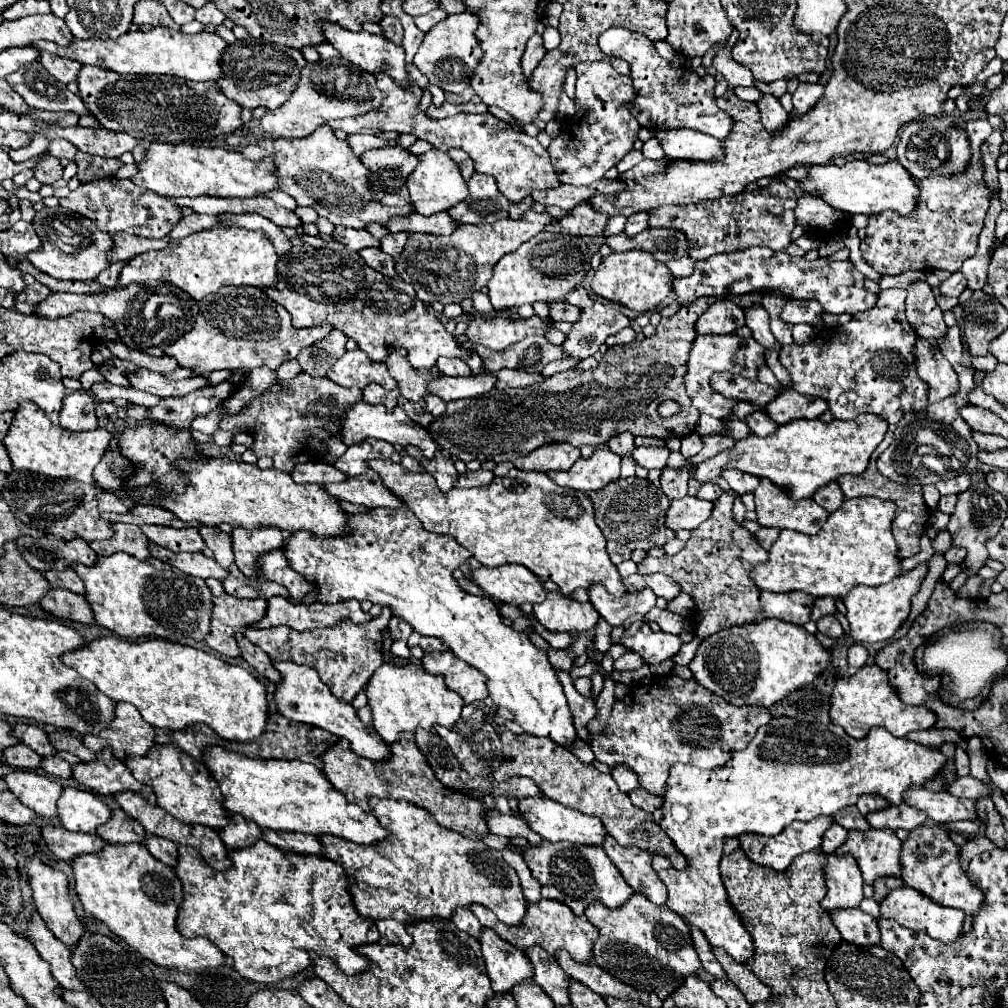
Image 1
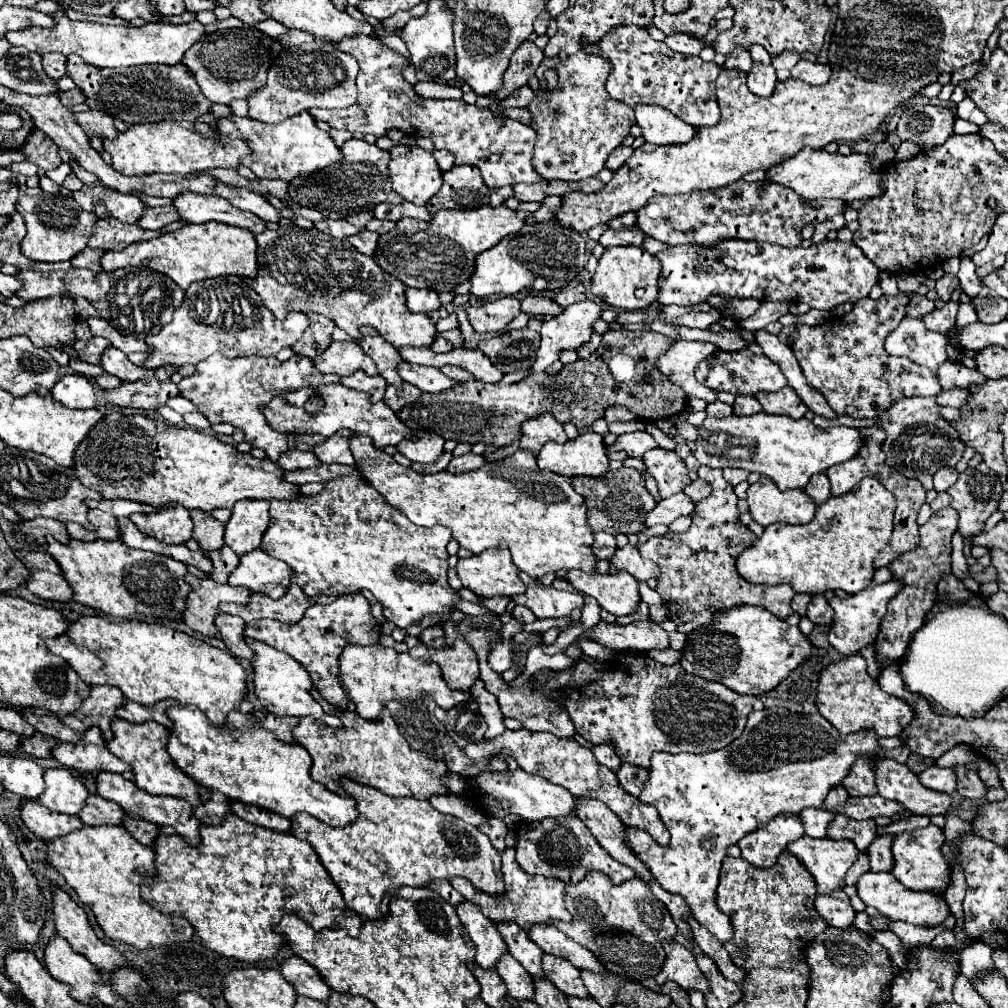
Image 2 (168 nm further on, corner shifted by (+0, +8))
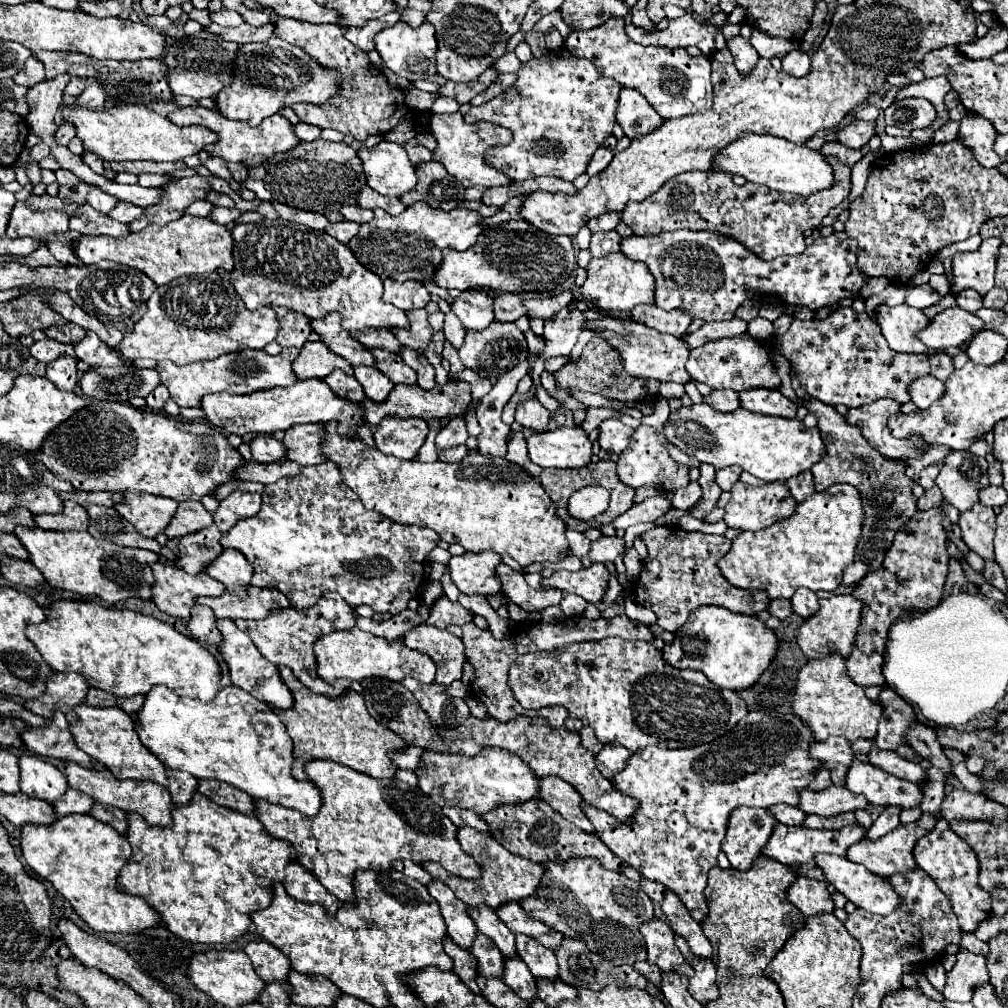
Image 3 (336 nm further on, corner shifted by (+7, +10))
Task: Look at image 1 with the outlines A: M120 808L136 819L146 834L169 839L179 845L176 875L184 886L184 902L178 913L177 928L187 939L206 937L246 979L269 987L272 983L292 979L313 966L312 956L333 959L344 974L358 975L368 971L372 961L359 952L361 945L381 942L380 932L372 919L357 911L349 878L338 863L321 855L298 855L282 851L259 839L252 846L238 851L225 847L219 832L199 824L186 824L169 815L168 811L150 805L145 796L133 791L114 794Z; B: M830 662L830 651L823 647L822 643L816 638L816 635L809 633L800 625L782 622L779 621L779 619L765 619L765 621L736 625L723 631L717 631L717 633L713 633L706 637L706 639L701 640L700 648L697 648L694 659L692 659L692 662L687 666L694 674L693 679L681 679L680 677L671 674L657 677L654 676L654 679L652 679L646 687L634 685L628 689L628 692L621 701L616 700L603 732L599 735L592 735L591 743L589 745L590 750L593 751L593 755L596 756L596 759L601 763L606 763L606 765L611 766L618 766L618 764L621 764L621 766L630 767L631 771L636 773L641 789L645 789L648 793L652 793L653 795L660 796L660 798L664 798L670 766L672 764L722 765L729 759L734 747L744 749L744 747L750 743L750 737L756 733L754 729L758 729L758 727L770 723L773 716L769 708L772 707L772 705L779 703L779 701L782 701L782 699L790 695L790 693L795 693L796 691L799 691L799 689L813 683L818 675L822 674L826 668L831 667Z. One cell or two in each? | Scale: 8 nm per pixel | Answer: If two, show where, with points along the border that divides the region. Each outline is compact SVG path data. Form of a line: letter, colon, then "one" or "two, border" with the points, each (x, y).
A: two, border (179, 845), (193, 846), (217, 870), (226, 870), (231, 866), (231, 851)
B: two, border (693, 679), (736, 706), (761, 705), (768, 708)

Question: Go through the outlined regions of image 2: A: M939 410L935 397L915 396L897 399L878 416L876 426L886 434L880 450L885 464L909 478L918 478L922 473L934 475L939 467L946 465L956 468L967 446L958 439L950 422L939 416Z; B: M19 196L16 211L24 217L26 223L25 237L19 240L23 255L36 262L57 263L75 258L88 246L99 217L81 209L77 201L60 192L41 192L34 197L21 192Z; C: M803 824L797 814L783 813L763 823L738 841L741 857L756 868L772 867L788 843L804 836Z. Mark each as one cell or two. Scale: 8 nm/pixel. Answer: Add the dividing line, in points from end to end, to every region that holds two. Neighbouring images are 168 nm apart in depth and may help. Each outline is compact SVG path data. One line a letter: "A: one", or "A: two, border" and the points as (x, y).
A: one
B: one
C: one

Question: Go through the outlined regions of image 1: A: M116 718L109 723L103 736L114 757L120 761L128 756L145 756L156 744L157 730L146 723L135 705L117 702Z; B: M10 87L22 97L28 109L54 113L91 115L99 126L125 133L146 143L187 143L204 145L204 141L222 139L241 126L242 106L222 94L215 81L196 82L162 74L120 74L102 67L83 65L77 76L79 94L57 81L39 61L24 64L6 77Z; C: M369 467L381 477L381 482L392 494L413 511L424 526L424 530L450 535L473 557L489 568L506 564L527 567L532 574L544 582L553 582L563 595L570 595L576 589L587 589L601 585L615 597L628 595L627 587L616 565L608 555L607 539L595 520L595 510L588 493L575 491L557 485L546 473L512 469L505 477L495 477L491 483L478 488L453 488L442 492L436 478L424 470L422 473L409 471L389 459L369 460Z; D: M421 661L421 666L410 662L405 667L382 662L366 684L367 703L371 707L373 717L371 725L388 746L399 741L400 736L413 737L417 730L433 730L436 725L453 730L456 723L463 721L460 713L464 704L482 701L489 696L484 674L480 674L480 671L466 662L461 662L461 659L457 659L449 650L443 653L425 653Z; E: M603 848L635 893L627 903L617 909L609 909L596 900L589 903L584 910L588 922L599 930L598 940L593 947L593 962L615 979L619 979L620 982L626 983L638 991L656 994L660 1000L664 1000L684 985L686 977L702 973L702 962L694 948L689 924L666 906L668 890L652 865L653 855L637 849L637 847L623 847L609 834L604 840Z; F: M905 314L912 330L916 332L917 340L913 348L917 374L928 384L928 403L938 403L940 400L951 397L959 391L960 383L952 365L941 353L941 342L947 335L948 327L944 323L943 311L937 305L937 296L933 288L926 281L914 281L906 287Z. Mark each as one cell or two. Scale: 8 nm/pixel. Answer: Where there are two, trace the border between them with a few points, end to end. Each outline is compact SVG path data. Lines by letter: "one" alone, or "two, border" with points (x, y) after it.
A: one
B: two, border (79, 94), (79, 97), (93, 115)
C: one
D: two, border (421, 666), (435, 674), (439, 674), (444, 682), (465, 703)
E: two, border (635, 893), (640, 892), (652, 902), (658, 905), (665, 905)
F: two, border (917, 338), (924, 338), (933, 348), (940, 350)

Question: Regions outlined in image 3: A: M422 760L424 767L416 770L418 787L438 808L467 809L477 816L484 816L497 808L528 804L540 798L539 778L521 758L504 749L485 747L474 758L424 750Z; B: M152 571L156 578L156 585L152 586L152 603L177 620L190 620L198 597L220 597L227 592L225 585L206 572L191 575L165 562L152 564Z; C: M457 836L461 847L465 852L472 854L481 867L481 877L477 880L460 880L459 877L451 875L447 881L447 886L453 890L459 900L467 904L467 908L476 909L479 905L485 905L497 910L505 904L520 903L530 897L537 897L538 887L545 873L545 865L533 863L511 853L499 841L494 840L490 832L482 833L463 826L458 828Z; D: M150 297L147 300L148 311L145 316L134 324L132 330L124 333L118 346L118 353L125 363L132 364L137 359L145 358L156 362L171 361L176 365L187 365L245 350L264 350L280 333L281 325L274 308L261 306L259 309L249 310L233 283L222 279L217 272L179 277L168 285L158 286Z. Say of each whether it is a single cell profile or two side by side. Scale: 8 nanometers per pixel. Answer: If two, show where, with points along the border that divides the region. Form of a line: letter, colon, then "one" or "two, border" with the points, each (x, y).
A: one
B: one
C: one
D: one

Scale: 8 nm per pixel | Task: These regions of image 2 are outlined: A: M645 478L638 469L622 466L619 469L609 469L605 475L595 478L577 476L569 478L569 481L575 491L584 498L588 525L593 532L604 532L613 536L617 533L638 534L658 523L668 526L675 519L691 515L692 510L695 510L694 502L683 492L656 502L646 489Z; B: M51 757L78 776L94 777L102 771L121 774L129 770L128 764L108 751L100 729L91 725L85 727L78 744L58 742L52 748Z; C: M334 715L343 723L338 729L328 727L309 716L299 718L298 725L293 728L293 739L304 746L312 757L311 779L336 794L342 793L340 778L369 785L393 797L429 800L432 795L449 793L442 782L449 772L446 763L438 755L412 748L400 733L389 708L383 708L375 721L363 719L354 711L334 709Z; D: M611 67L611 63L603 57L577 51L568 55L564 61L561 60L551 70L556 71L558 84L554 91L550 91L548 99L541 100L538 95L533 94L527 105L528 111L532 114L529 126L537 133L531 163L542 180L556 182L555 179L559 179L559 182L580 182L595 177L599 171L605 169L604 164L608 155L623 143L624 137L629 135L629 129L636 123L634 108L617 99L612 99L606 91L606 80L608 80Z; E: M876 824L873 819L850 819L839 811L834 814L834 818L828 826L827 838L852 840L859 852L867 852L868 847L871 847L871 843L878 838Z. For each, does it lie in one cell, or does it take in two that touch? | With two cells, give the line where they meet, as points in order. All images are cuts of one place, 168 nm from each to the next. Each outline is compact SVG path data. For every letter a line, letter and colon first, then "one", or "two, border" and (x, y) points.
A: two, border (656, 502), (643, 517), (642, 521), (645, 528)
B: one
C: one
D: one
E: one

